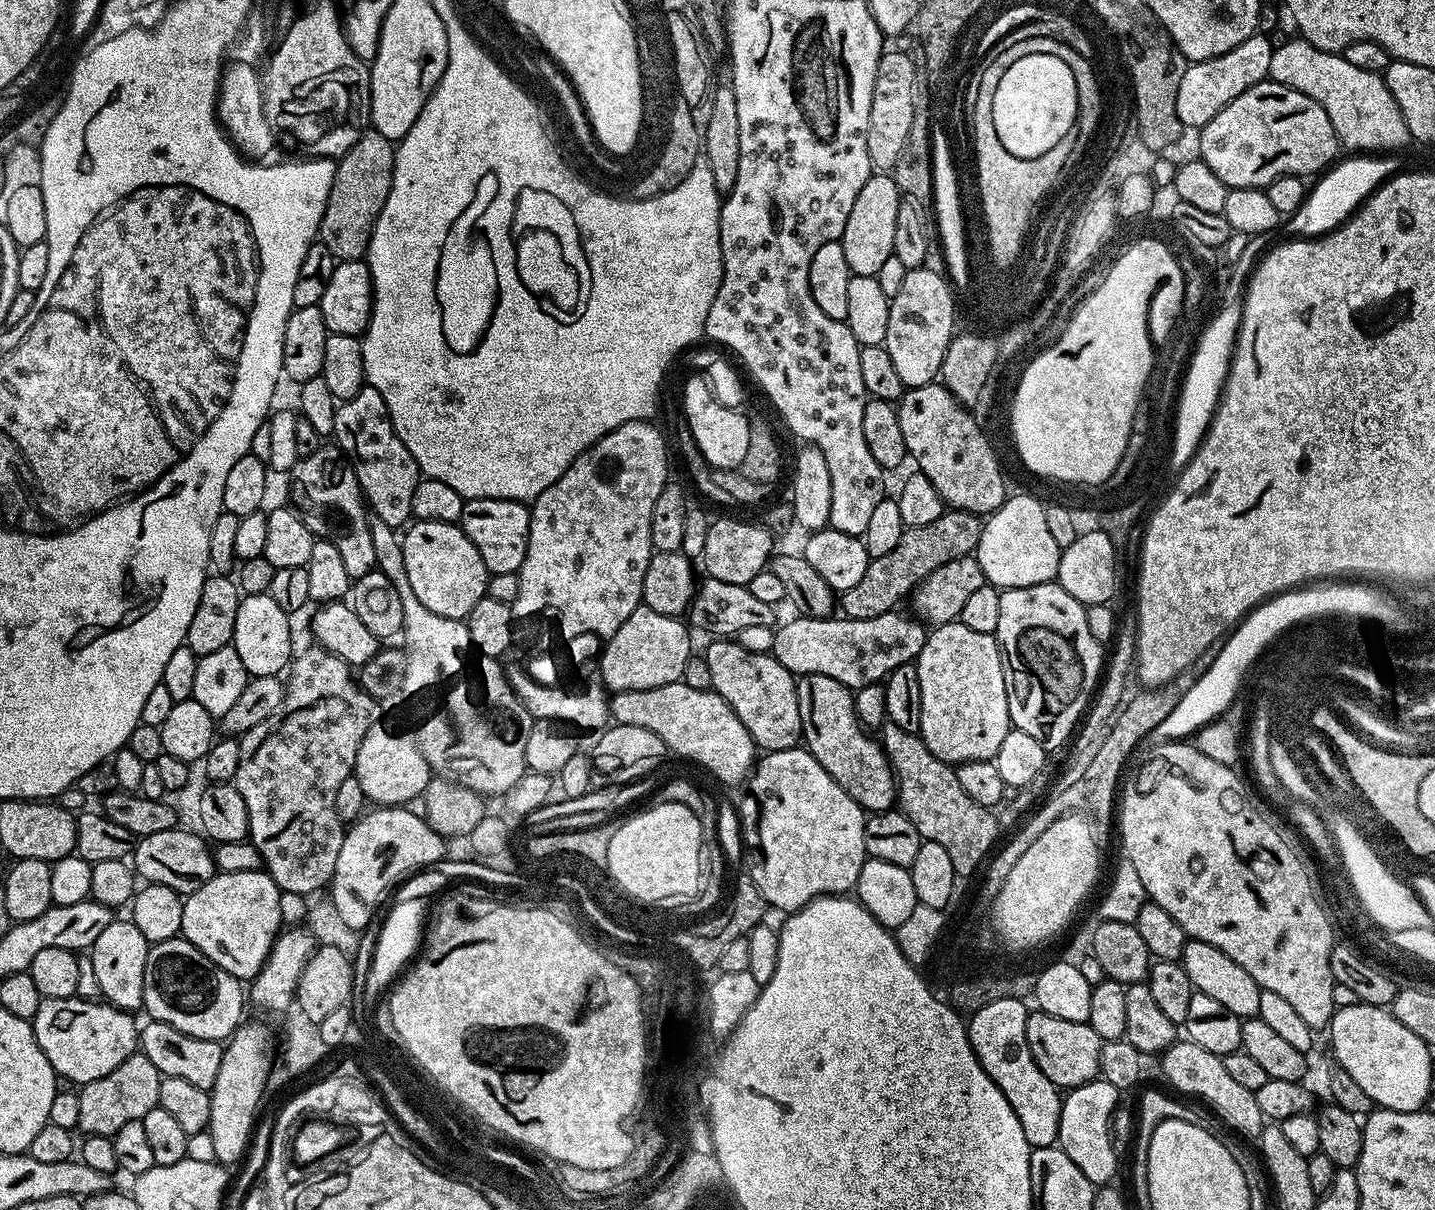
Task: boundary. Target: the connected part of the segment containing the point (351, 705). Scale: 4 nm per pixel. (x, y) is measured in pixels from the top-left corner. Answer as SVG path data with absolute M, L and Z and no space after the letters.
M311 647L306 649L301 656L299 653L291 661L286 672L284 701L275 716L270 717L266 722L258 722L258 726L254 726L254 730L245 732L243 736L239 737L240 757L238 758L238 770L234 781L238 794L242 794L242 802L246 802L247 839L251 840L253 846L260 851L260 858L268 877L278 885L281 892L298 894L305 898L311 897L311 892L316 892L319 888L327 889L332 883L334 866L338 866L338 850L342 850L346 831L345 821L341 820L338 814L338 806L334 802L334 797L338 794L338 786L342 786L342 782L346 782L346 778L355 773L356 759L358 758L358 750L362 746L362 738L366 738L366 734L371 728L381 723L382 720L382 716L380 716L381 701L375 700L366 689L360 687L357 677L354 675L353 665L347 664L342 658L338 658L322 647Z

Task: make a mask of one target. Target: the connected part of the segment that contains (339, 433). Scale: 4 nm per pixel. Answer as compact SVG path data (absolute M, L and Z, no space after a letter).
M365 386L354 394L354 398L339 401L332 436L352 464L371 515L382 518L386 526L403 529L413 519L410 502L414 498L414 486L418 486L422 473L418 462L414 462L414 454L410 454L402 438L398 438L382 394L371 386Z

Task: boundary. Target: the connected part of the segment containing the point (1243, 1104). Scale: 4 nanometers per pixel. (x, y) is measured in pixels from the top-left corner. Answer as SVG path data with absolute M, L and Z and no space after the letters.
M1180 1038L1162 1053L1159 1060L1165 1078L1178 1091L1205 1100L1216 1111L1217 1118L1222 1123L1229 1124L1238 1135L1256 1138L1266 1127L1262 1110L1258 1110L1255 1092L1244 1089L1226 1070L1223 1059L1210 1054L1210 1050L1202 1050L1202 1046L1198 1046L1193 1040Z

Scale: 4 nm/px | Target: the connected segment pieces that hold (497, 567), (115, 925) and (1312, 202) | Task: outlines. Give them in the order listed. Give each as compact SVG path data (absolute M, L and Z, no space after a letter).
M516 498L465 500L458 521L459 526L466 538L470 538L474 546L478 546L478 554L482 554L482 562L486 562L491 575L519 573L526 558L526 542L530 534L529 511L529 505Z
M114 918L106 930L102 930L98 942L94 942L90 949L94 975L98 978L101 997L113 1008L120 1008L123 1012L135 1013L143 1009L144 1006L144 975L146 974L146 958L150 945L148 939L138 930L138 926L133 924L131 919Z
M1354 156L1354 157L1351 157L1348 159L1352 159L1352 160L1346 160L1344 162L1339 161L1336 165L1333 165L1320 178L1322 180L1316 186L1315 186L1315 184L1313 185L1313 188L1309 191L1308 198L1306 199L1304 204L1296 211L1296 213L1293 213L1292 216L1290 216L1287 219L1286 228L1287 228L1287 224L1288 224L1288 228L1292 232L1291 235L1294 235L1294 236L1298 235L1299 237L1302 237L1302 238L1316 238L1321 235L1325 235L1331 231L1335 231L1336 228L1338 228L1340 226L1340 224L1345 222L1345 220L1347 220L1348 217L1350 217L1351 215L1353 215L1355 213L1356 209L1360 206L1360 204L1362 204L1364 202L1364 200L1366 200L1368 198L1368 196L1370 196L1372 194L1372 192L1374 192L1376 190L1376 188L1378 188L1380 186L1380 184L1382 184L1384 182L1384 180L1386 180L1388 177L1391 177L1393 175L1393 172L1390 171L1390 169L1388 168L1388 163L1392 160L1391 157L1388 157L1388 156Z

